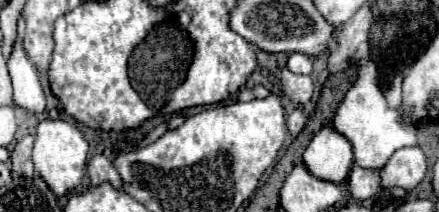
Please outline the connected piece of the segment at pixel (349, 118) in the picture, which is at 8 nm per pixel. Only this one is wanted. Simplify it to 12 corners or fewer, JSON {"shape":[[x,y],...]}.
{"shape":[[376,63],[358,79],[334,115],[354,163],[382,169],[416,141],[380,91]]}

